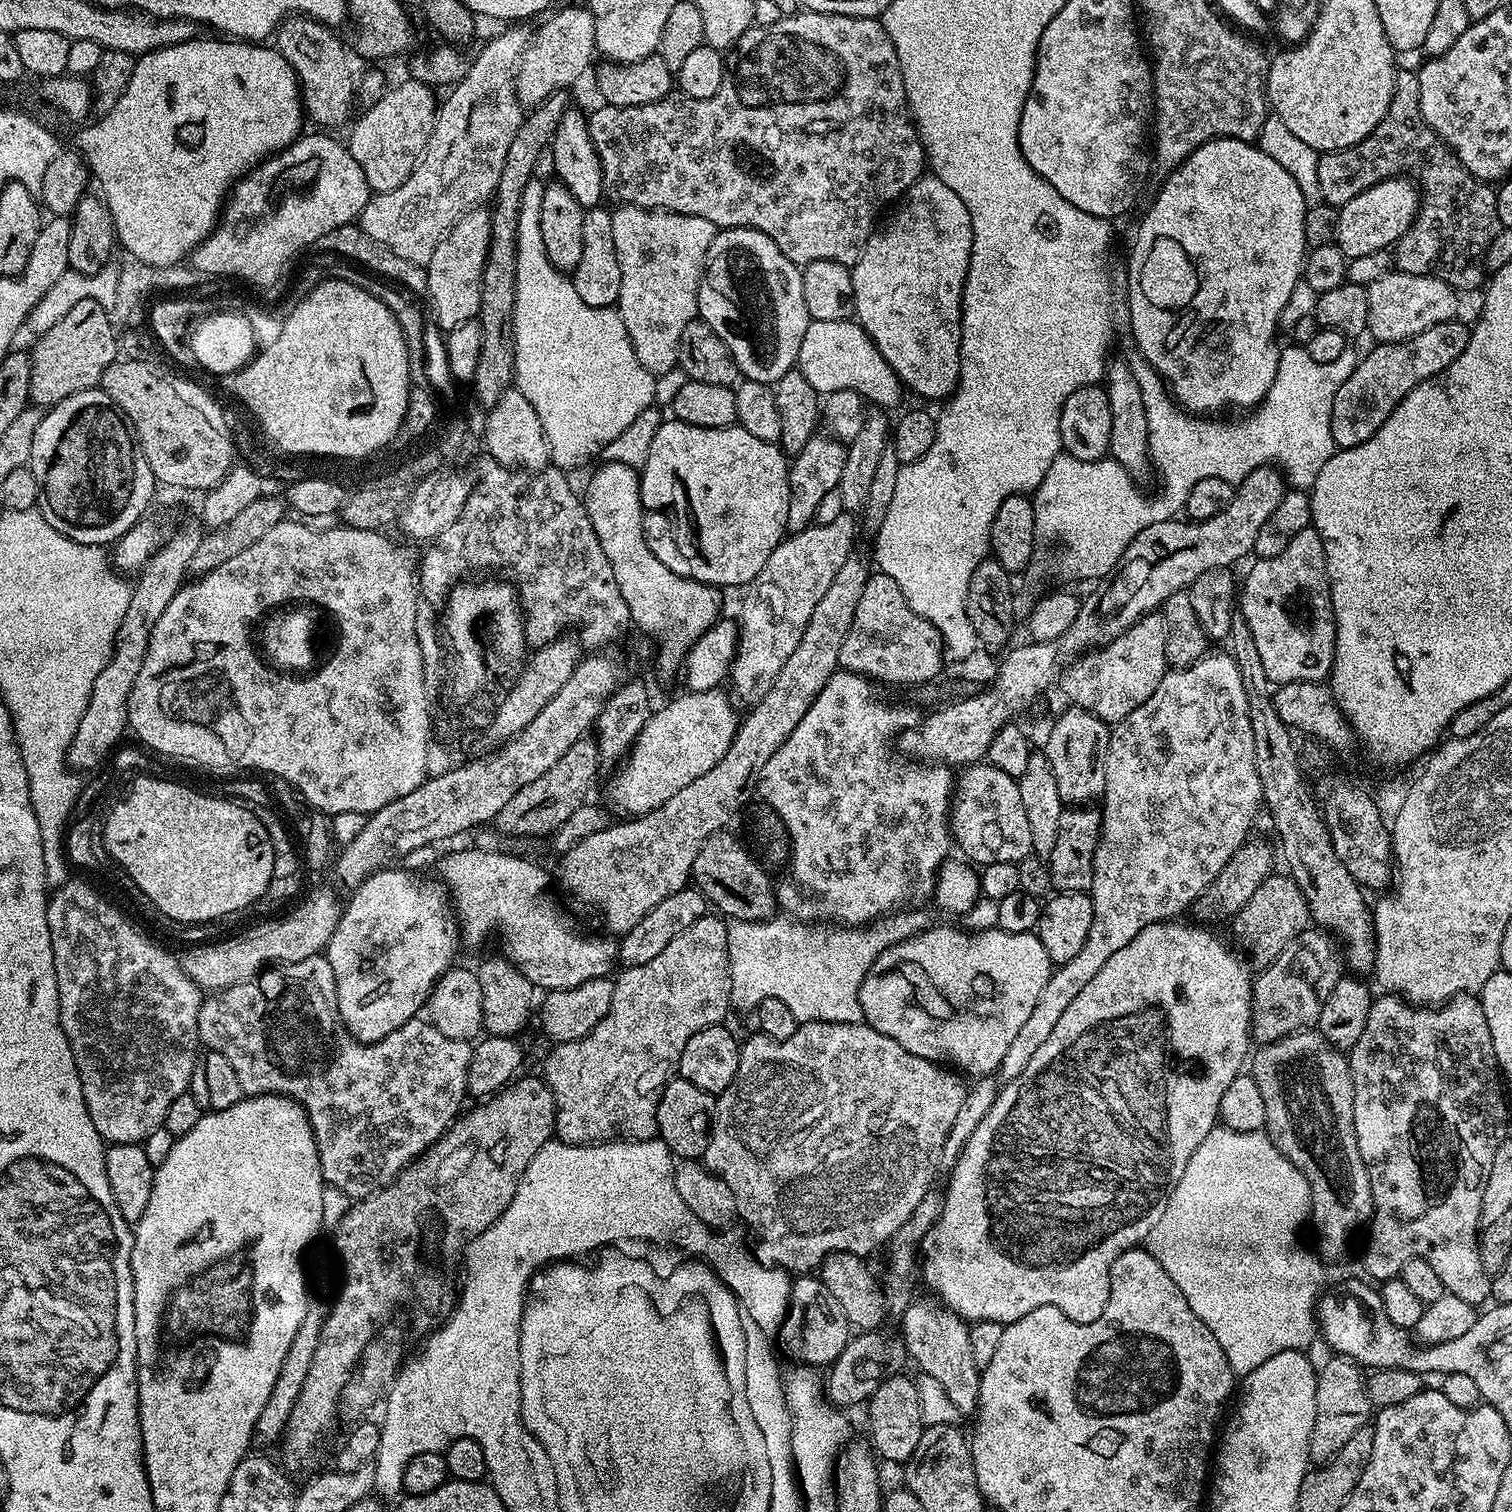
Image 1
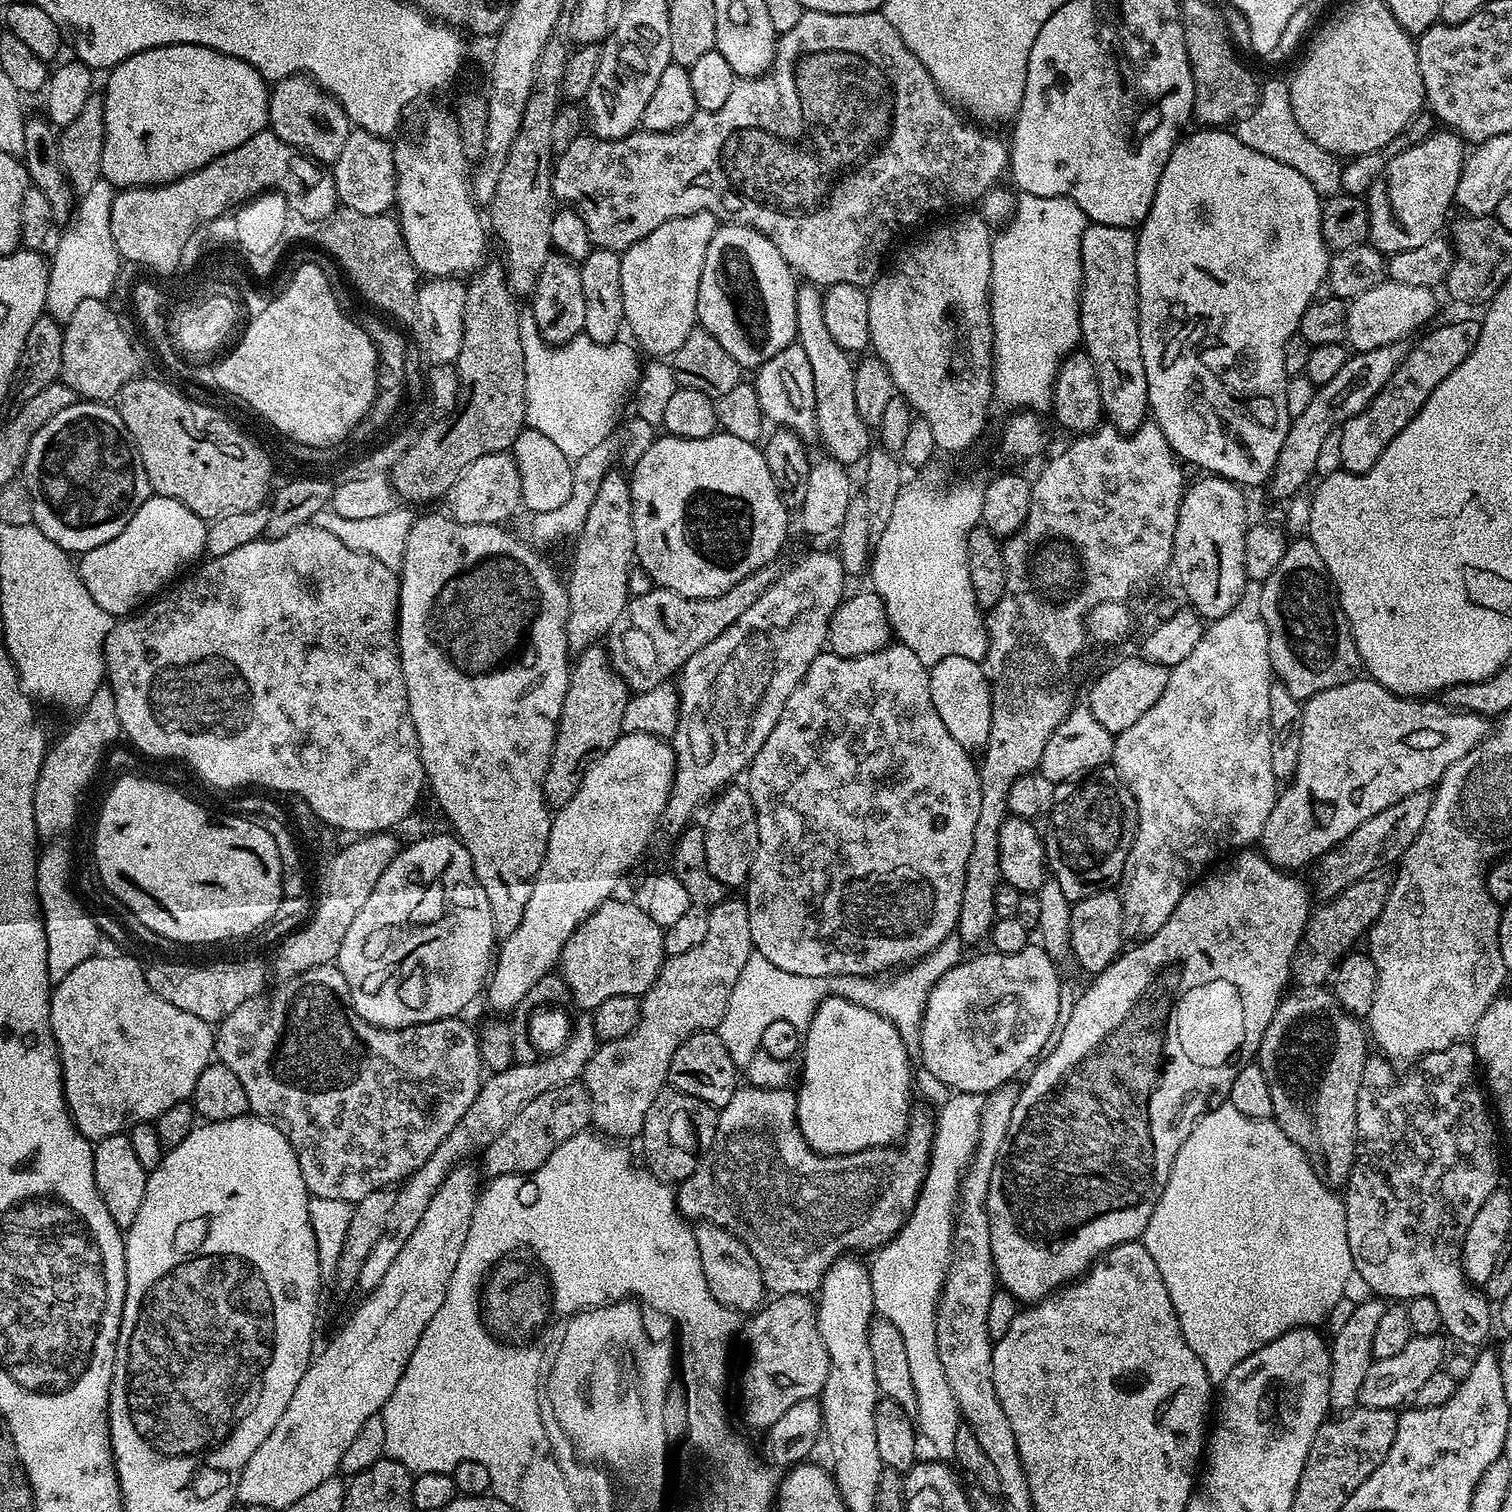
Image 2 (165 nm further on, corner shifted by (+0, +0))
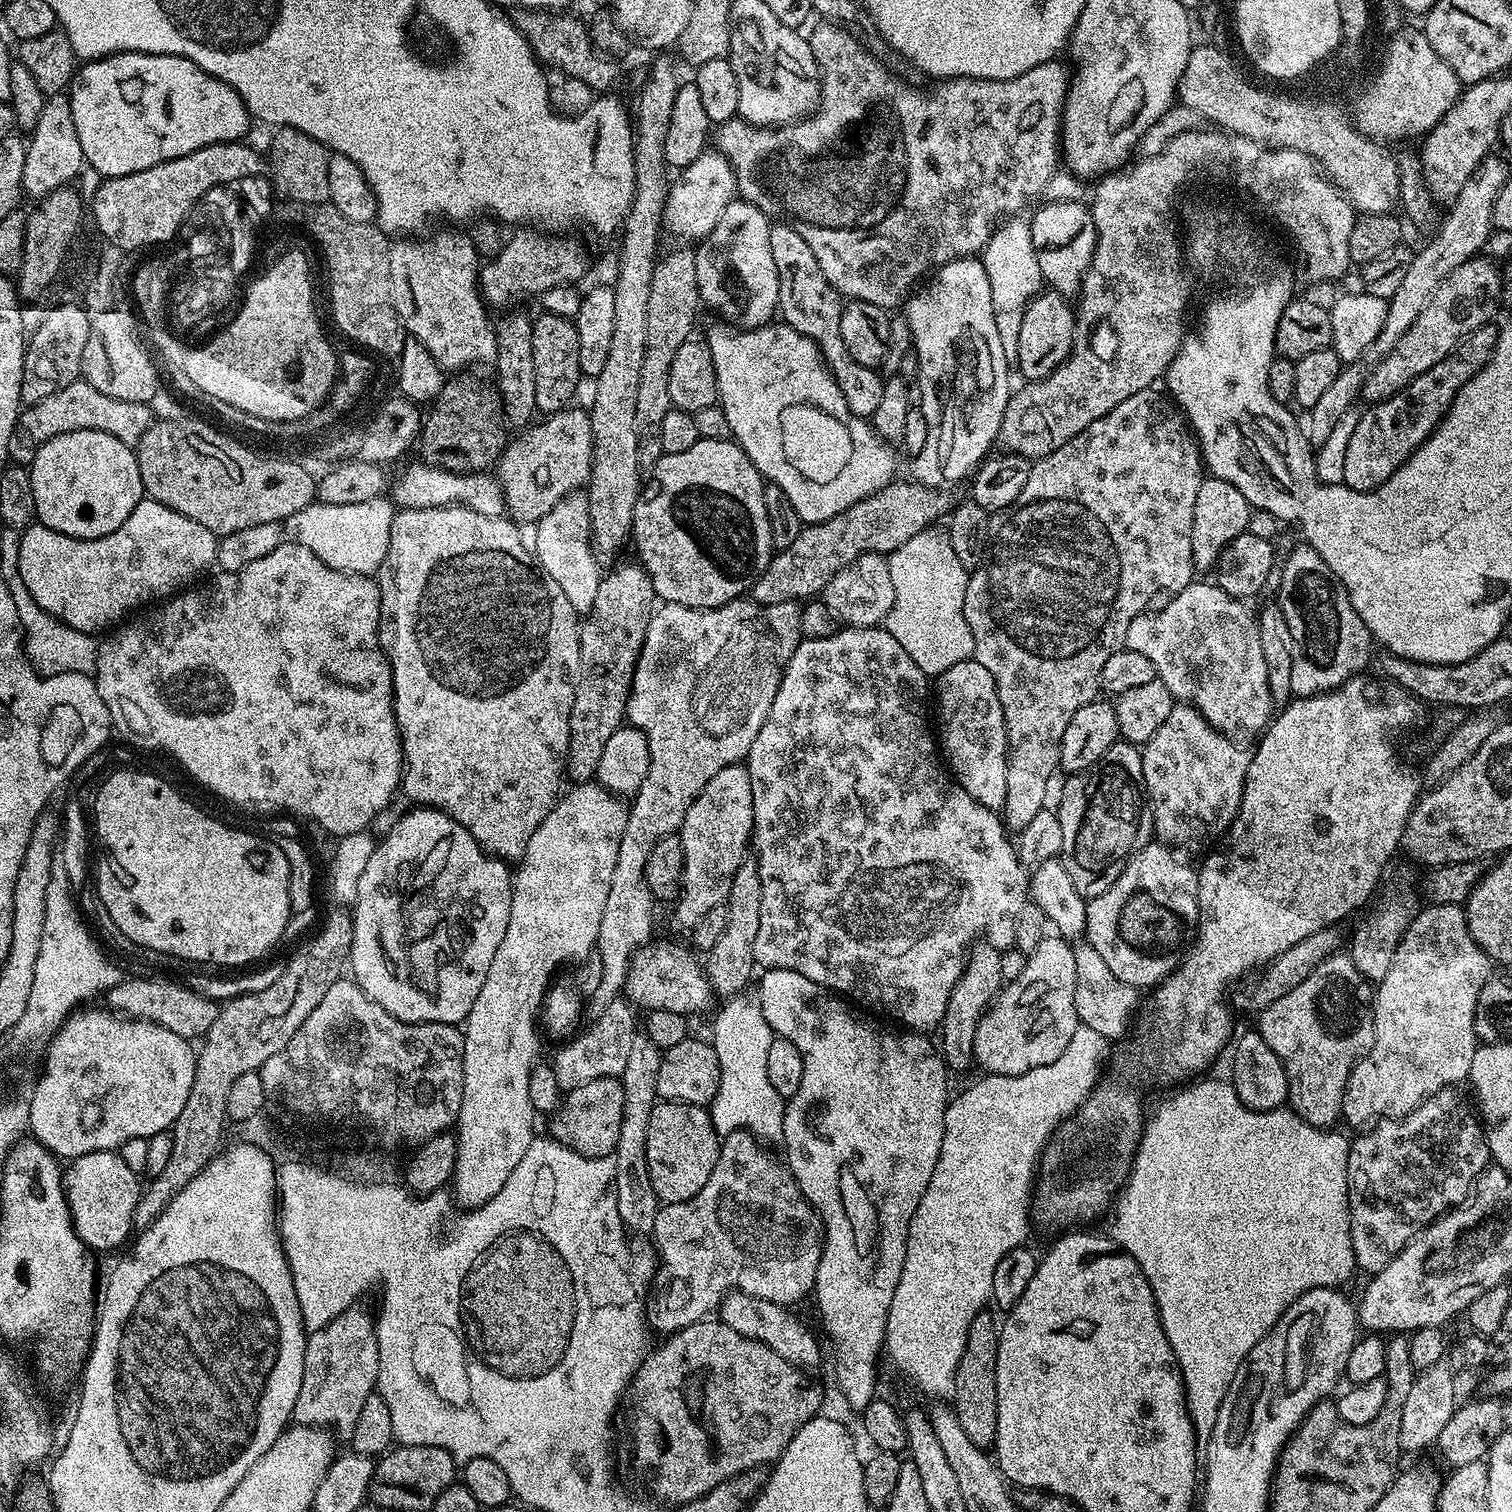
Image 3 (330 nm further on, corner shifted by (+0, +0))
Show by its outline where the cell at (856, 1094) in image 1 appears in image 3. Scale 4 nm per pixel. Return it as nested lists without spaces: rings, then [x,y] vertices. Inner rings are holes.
[[[746,1131],[731,1132],[729,1136],[723,1137],[718,1162],[714,1166],[714,1174],[710,1174],[706,1186],[694,1194],[686,1202],[674,1202],[666,1204],[656,1209],[654,1226],[650,1233],[651,1239],[656,1239],[655,1255],[658,1257],[659,1264],[654,1273],[654,1279],[650,1285],[650,1311],[647,1313],[646,1320],[653,1329],[671,1334],[681,1332],[686,1326],[698,1323],[699,1320],[705,1319],[709,1314],[715,1313],[720,1307],[720,1301],[735,1290],[745,1292],[755,1296],[758,1300],[768,1300],[771,1304],[782,1304],[793,1306],[804,1295],[811,1293],[816,1287],[816,1267],[820,1261],[820,1251],[824,1248],[824,1238],[822,1235],[822,1225],[817,1217],[816,1211],[811,1204],[805,1200],[802,1190],[796,1185],[796,1180],[792,1177],[791,1172],[783,1163],[780,1164],[767,1152],[765,1145],[761,1143],[752,1133]]]

